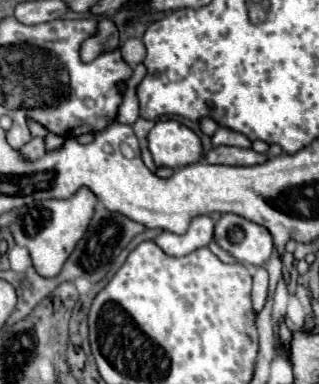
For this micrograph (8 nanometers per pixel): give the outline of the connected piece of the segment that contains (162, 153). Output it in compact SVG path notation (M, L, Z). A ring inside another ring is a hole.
M177 120L155 122L147 140L157 166L169 166L175 170L199 162L203 154L199 136Z

